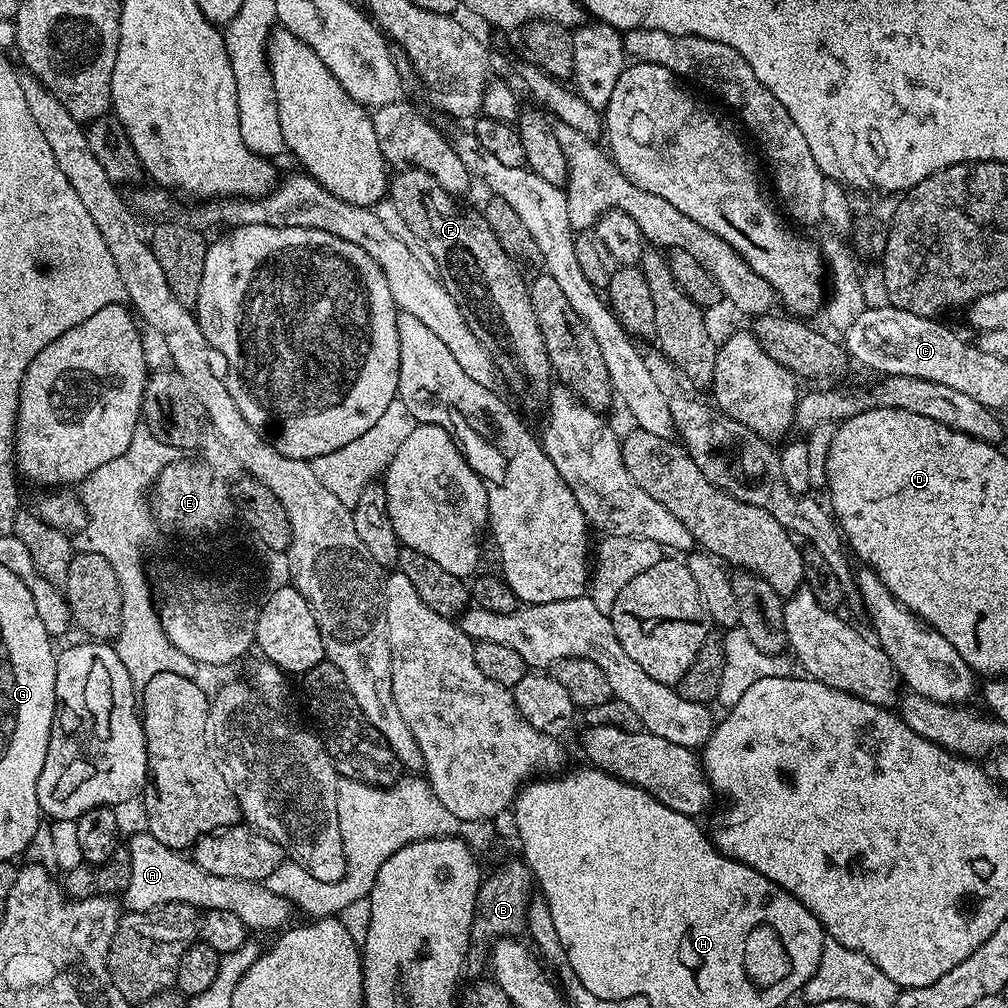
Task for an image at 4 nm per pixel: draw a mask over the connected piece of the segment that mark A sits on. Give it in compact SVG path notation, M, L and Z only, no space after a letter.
M146 830L133 834L132 841L126 844L126 851L130 858L130 882L122 893L122 900L133 912L149 912L174 902L190 904L197 910L230 910L230 914L238 914L238 918L242 918L244 925L253 933L275 933L289 923L287 920L294 913L289 900L271 892L267 883L218 878L218 874L202 870L202 866L198 866L183 851L162 846L162 842Z

